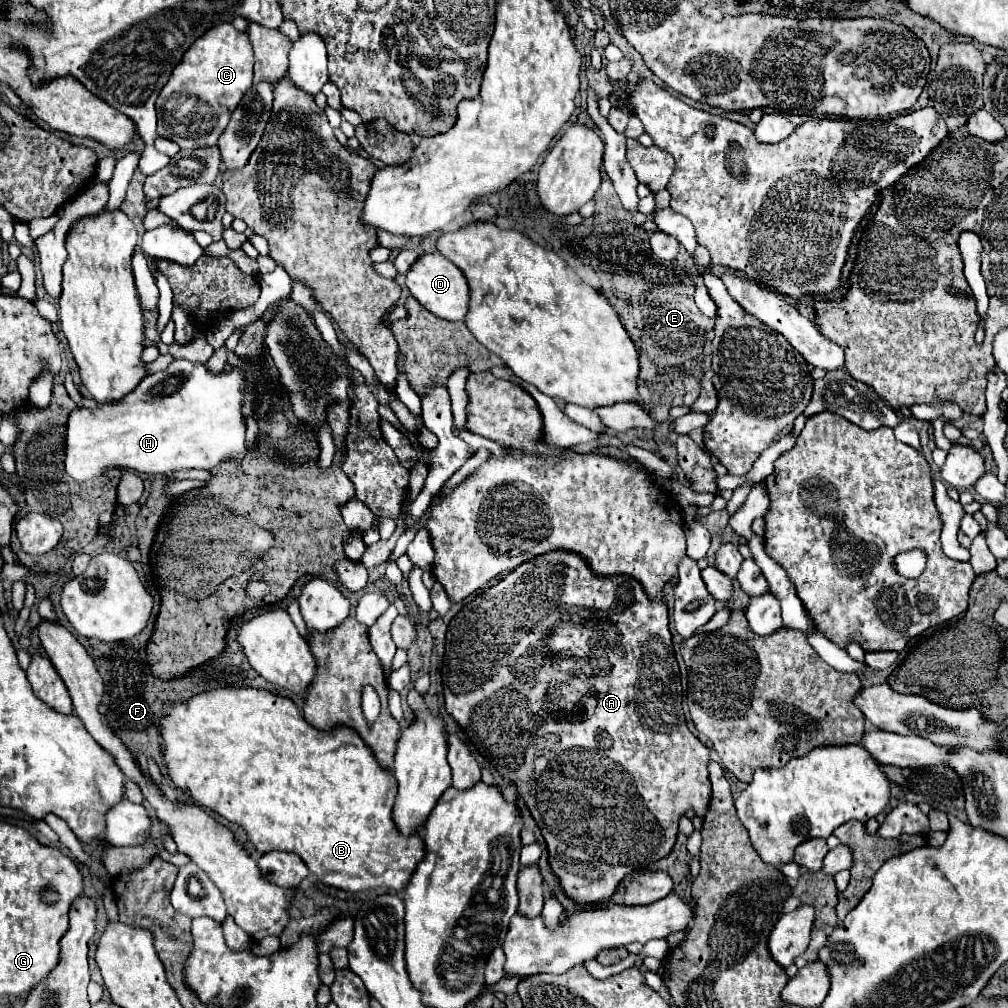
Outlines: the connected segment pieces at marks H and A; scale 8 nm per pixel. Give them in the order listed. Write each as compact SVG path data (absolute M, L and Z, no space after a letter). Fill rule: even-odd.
M186 358L174 360L166 370L144 378L132 394L122 402L104 404L100 408L76 408L70 414L66 432L66 470L78 480L86 482L102 474L110 466L126 466L144 474L172 474L176 470L204 468L214 470L226 460L240 462L246 452L246 420L242 414L242 400L246 392L246 370L236 366L228 372L212 372L206 364L188 362Z
M554 550L546 556L536 556L528 562L522 562L508 576L498 580L496 586L490 586L470 604L464 604L464 608L450 620L444 664L448 668L448 676L442 676L448 714L466 730L472 746L476 746L486 756L486 760L492 762L490 766L518 786L518 794L524 798L548 844L550 866L560 878L566 896L574 902L586 904L608 900L626 874L650 866L672 850L678 834L678 820L686 810L692 808L698 816L706 814L710 802L710 780L706 770L710 752L688 730L684 720L680 668L672 648L672 634L668 630L666 600L662 596L650 600L644 592L644 586L636 578L626 574L598 576L596 572L592 572L584 556L578 556L576 552L570 554L566 550Z

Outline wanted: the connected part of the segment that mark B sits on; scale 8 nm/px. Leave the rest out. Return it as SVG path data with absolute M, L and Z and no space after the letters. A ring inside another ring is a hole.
M220 688L176 704L160 724L164 758L172 782L188 790L196 804L206 806L228 822L240 824L256 850L284 850L298 854L322 884L360 892L386 888L400 892L426 856L420 834L404 836L394 820L396 778L382 768L374 752L350 726L316 730L306 722L290 698L256 688Z

